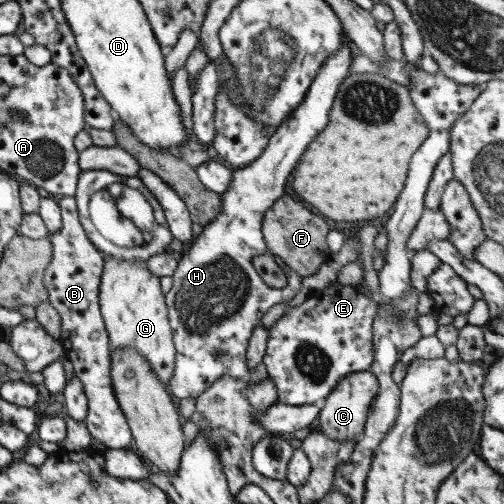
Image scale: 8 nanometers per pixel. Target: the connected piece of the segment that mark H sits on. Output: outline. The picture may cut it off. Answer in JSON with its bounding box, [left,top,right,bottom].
[164,29,355,401]

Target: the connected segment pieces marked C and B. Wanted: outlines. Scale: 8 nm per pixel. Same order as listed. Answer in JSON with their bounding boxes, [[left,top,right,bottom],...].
[[319,371,378,443],[41,196,132,449]]

